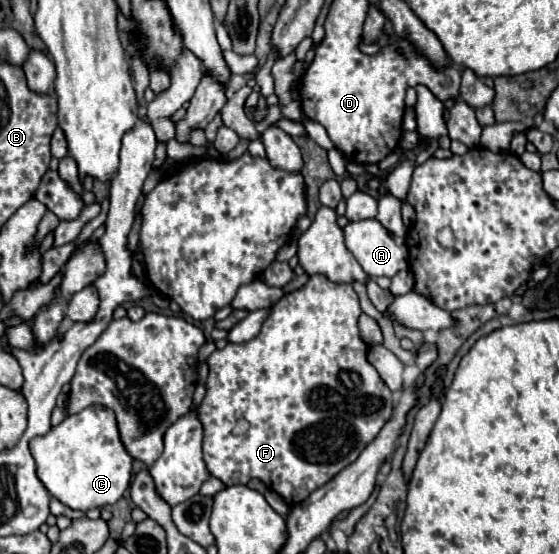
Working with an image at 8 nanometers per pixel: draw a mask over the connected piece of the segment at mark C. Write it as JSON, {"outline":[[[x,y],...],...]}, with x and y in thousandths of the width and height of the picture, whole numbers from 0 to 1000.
{"outline":[[[156,735],[138,749],[123,749],[113,756],[109,767],[95,771],[84,785],[77,789],[63,789],[55,800],[55,821],[63,829],[66,839],[66,861],[77,872],[77,879],[91,890],[91,897],[106,901],[113,912],[120,912],[123,919],[134,922],[159,922],[170,915],[188,915],[188,912],[202,912],[231,879],[231,865],[234,865],[234,821],[224,814],[216,792],[213,792],[213,778],[209,778],[209,760],[202,742],[188,738],[188,735]]]}

